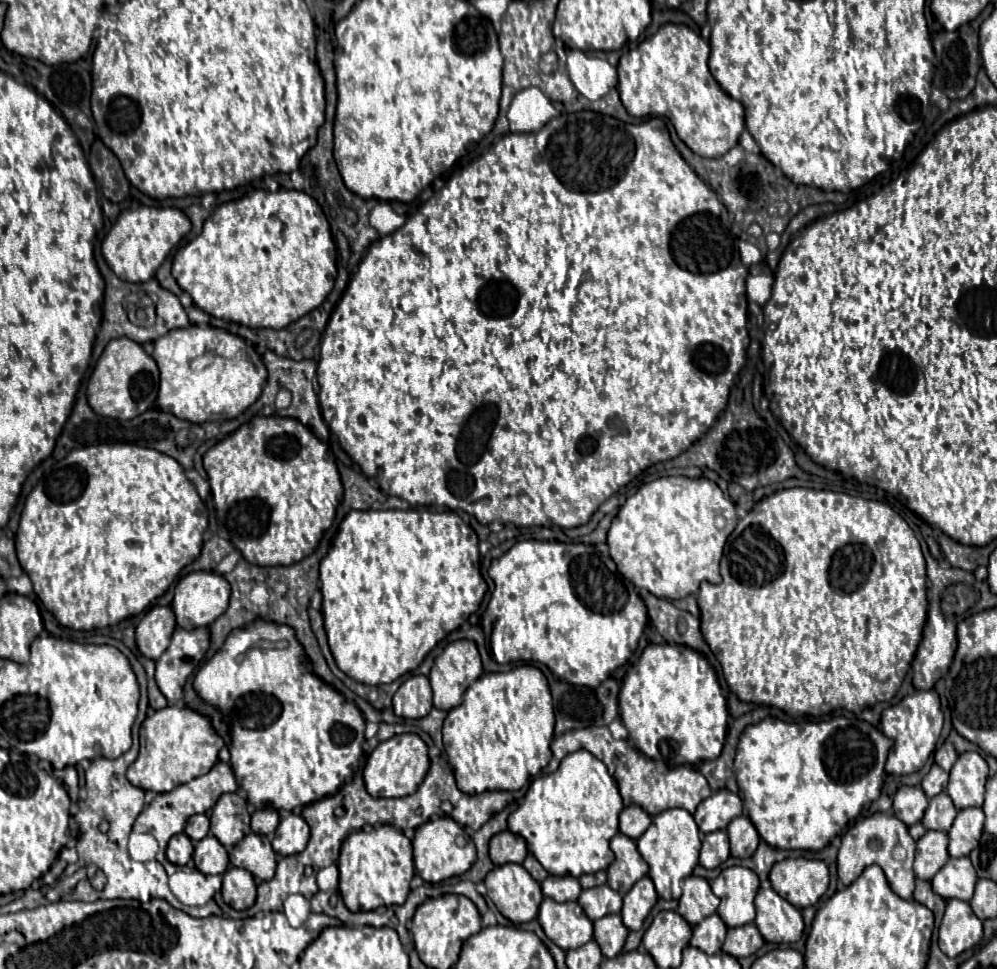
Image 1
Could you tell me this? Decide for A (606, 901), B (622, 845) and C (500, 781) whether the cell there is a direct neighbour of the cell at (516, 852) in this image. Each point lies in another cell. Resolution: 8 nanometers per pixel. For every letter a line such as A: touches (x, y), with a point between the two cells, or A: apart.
A: apart
B: apart
C: apart

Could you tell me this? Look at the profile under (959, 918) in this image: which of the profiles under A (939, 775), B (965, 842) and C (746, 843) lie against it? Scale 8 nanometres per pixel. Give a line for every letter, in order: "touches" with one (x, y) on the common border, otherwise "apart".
A: apart
B: apart
C: apart

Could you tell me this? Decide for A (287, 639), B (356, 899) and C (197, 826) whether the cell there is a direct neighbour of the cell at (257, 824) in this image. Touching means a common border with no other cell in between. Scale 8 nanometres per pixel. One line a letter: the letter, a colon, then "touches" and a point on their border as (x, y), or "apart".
A: touches (267, 807)
B: apart
C: apart

